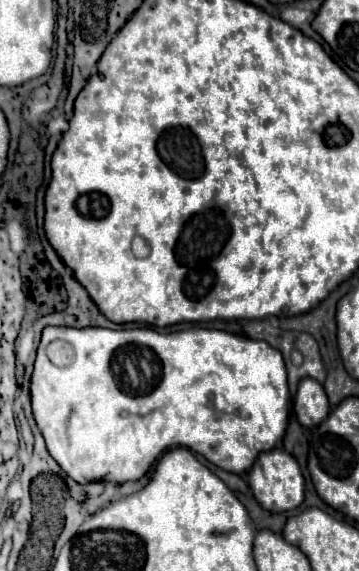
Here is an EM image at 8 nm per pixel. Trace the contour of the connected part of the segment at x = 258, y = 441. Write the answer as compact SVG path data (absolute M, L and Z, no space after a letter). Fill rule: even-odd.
M47 326L41 336L41 344L37 350L35 370L31 376L31 402L33 402L33 418L37 428L41 430L49 454L55 458L55 462L65 470L68 477L73 478L79 484L89 482L114 482L123 484L131 480L141 480L151 464L173 444L191 448L193 452L203 454L209 462L215 462L223 470L231 472L247 472L257 456L261 452L273 450L279 446L279 442L285 436L287 418L289 418L289 388L287 388L287 370L281 352L273 346L269 346L263 340L251 340L245 336L235 336L223 330L211 330L211 328L189 328L173 334L159 334L151 328L133 328L133 330L109 330L109 328L69 328L69 326ZM53 340L65 340L73 348L73 358L67 366L55 366L47 356L45 348Z

